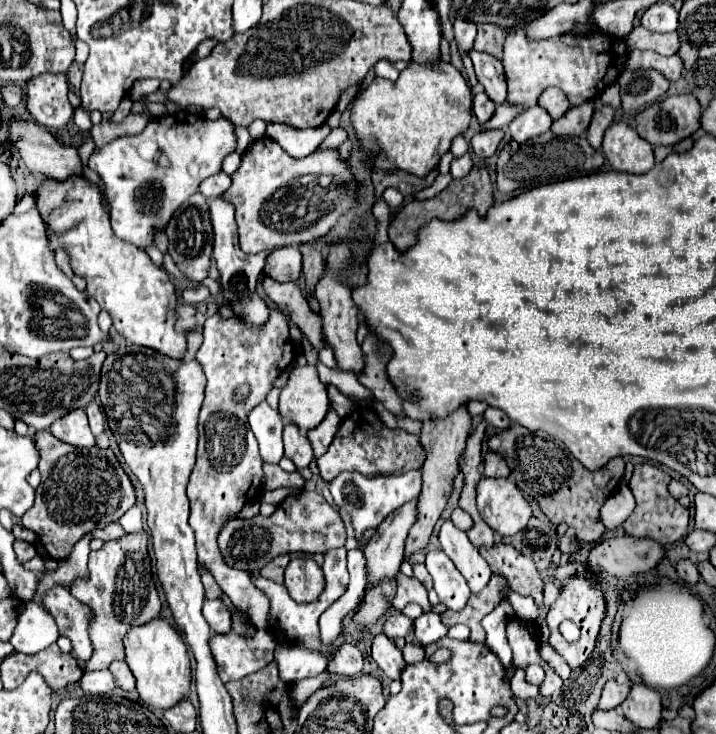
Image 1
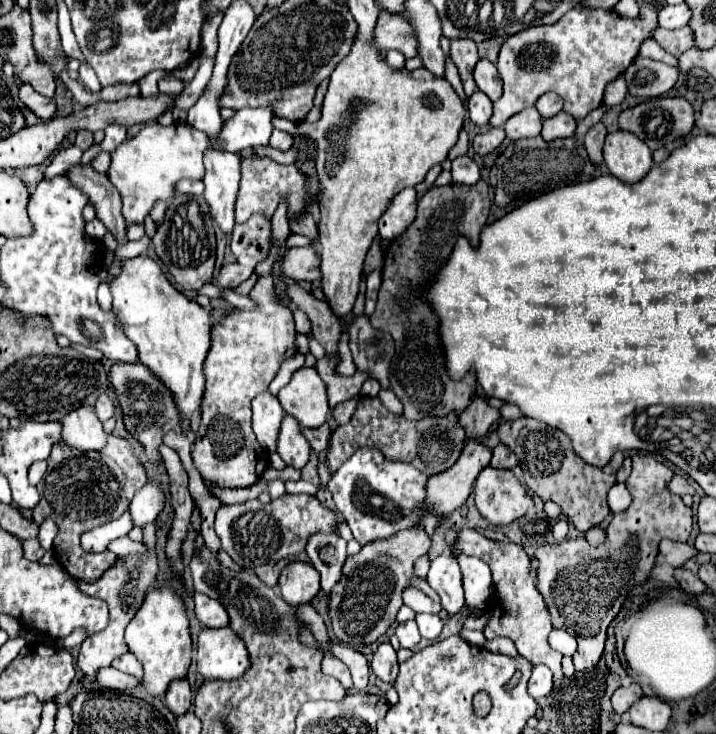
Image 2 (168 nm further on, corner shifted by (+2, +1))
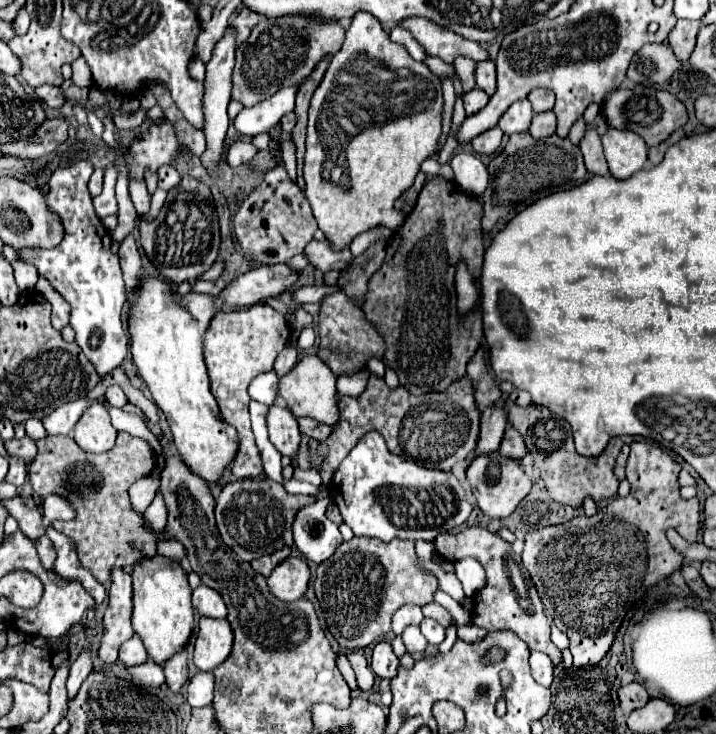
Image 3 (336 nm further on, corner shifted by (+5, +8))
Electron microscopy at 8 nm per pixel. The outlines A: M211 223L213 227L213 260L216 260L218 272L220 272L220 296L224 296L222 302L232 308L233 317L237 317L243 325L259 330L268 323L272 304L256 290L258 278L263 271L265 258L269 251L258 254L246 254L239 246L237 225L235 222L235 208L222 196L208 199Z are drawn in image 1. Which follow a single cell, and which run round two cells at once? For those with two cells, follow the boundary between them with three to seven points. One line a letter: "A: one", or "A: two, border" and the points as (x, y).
A: one

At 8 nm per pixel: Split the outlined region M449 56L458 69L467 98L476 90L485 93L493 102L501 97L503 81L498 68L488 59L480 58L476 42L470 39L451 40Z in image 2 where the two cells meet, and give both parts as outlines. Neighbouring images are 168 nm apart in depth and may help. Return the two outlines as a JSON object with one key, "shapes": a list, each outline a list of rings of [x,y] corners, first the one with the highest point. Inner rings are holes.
{"shapes":[[[[454,39],[450,43],[450,53],[454,65],[458,69],[460,79],[462,79],[464,92],[467,98],[477,90],[473,71],[480,59],[477,51],[477,43],[470,39]]],[[[480,58],[473,72],[477,90],[485,93],[490,101],[496,102],[503,94],[503,81],[496,65],[488,59]]]]}

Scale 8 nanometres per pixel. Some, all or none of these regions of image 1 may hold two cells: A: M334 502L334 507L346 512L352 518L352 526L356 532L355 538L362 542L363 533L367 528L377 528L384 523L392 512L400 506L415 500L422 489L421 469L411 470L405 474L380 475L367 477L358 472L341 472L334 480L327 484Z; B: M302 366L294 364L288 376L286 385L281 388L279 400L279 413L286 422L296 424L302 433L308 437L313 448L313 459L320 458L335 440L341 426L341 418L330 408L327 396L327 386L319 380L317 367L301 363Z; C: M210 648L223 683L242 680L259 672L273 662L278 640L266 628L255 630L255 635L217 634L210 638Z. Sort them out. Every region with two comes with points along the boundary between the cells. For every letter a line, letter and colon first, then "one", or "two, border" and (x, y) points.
A: one
B: two, border (330, 408), (323, 418), (305, 433)
C: one

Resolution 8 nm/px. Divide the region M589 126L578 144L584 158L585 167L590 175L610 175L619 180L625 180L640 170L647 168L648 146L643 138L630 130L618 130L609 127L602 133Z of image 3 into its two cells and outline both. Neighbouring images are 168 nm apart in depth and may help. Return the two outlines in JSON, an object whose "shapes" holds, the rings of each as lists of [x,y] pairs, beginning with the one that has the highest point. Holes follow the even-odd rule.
{"shapes":[[[[589,126],[578,144],[584,158],[585,167],[590,175],[610,175],[602,145],[602,136],[598,130]]],[[[611,127],[602,134],[610,176],[625,180],[647,168],[648,146],[639,134]]]]}

